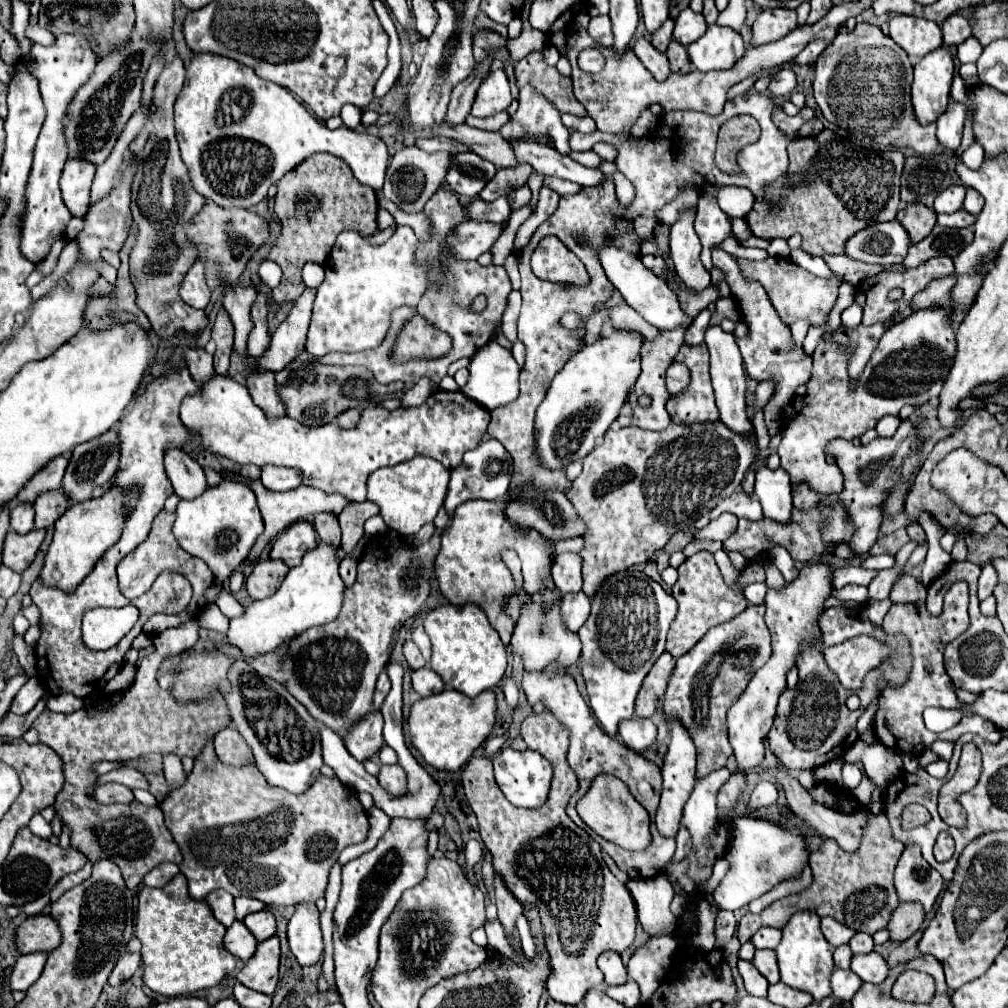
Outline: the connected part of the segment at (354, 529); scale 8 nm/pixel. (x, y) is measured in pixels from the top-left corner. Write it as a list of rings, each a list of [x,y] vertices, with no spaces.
[[[368,501],[368,510],[360,510],[361,504],[359,504],[359,509],[357,506],[347,506],[341,514],[339,514],[339,522],[341,522],[341,530],[343,530],[343,540],[341,540],[341,548],[345,552],[351,552],[359,538],[363,536],[363,524],[367,518],[379,514],[379,508],[375,506],[375,503]]]

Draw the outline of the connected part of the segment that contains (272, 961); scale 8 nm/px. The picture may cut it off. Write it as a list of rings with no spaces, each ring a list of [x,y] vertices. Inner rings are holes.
[[[273,936],[257,946],[255,954],[239,970],[237,980],[249,986],[251,990],[271,996],[277,986],[277,972],[279,972],[279,938]]]

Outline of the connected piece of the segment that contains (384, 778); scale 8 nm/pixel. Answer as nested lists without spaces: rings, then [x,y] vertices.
[[[383,764],[377,780],[389,794],[393,794],[393,796],[405,794],[405,784],[407,782],[405,782],[405,772],[403,772],[403,768],[399,764],[395,764],[395,766]]]

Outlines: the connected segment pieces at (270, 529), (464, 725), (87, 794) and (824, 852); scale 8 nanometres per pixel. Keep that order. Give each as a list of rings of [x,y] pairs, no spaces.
[[[253,482],[251,484],[255,496],[257,496],[257,502],[259,502],[259,510],[263,514],[263,520],[265,520],[265,532],[261,534],[261,540],[257,540],[257,544],[253,546],[253,552],[249,554],[249,562],[253,562],[255,558],[259,558],[261,550],[265,548],[265,544],[275,538],[281,530],[285,530],[287,526],[291,526],[293,522],[305,518],[305,516],[311,516],[311,514],[317,514],[317,512],[323,512],[323,510],[331,510],[335,514],[339,514],[347,504],[341,504],[345,502],[347,498],[341,496],[341,494],[327,494],[319,488],[311,488],[311,486],[299,486],[295,490],[289,490],[289,492],[271,492],[267,490],[261,482]]]
[[[443,690],[433,698],[421,698],[411,706],[407,720],[411,744],[429,766],[445,772],[457,772],[487,740],[495,724],[495,710],[497,704],[493,690],[485,690],[477,698],[469,698],[457,690]]]
[[[193,618],[193,620],[187,620],[185,624],[181,624],[177,628],[169,628],[165,632],[161,632],[161,636],[155,636],[153,638],[155,650],[151,654],[147,654],[139,662],[133,686],[127,688],[127,690],[121,690],[121,692],[105,696],[99,702],[101,706],[97,706],[93,710],[81,708],[81,710],[71,712],[71,714],[57,714],[57,712],[45,710],[33,722],[33,728],[39,732],[39,740],[43,744],[51,746],[63,758],[63,764],[65,764],[65,788],[63,788],[61,794],[57,794],[55,814],[69,828],[71,846],[77,848],[79,852],[83,852],[87,856],[87,860],[91,860],[91,862],[97,862],[99,858],[113,860],[121,868],[123,880],[125,880],[127,888],[131,888],[131,890],[137,888],[141,884],[143,876],[149,870],[153,870],[157,864],[161,864],[161,862],[179,864],[183,858],[181,858],[179,846],[175,844],[173,836],[169,834],[169,830],[165,826],[165,818],[163,818],[161,808],[147,808],[137,800],[133,800],[131,804],[99,804],[93,798],[95,782],[99,778],[99,774],[93,772],[93,766],[97,762],[103,762],[103,760],[113,760],[113,762],[137,760],[139,756],[145,756],[145,754],[151,754],[151,752],[159,752],[159,754],[175,752],[175,754],[181,754],[181,756],[195,758],[199,754],[199,750],[203,748],[203,744],[205,744],[205,736],[215,736],[219,730],[223,730],[227,726],[229,710],[227,710],[227,704],[225,704],[221,694],[217,694],[211,700],[207,698],[207,700],[199,700],[199,702],[195,702],[195,700],[179,702],[179,700],[173,698],[173,694],[169,690],[159,688],[157,678],[155,678],[155,674],[159,670],[159,664],[163,660],[167,660],[171,656],[177,656],[177,654],[183,654],[185,650],[189,650],[189,648],[193,648],[197,644],[199,628],[201,628],[199,620]]]
[[[815,784],[809,794],[813,800],[821,802],[827,808],[841,810],[843,814],[855,814],[855,812],[865,812],[867,824],[865,824],[865,834],[861,836],[861,844],[855,852],[845,852],[839,848],[839,844],[831,838],[827,838],[815,852],[809,856],[809,864],[813,870],[813,882],[809,888],[805,888],[799,894],[785,896],[781,900],[775,900],[771,906],[767,906],[759,914],[745,914],[739,924],[737,924],[737,936],[743,942],[751,940],[751,936],[761,928],[761,926],[773,926],[773,928],[783,928],[789,920],[791,914],[801,912],[801,910],[813,910],[819,916],[833,916],[841,924],[857,930],[857,932],[869,932],[875,934],[877,930],[887,926],[887,920],[891,912],[897,908],[897,892],[893,886],[893,870],[899,862],[901,852],[905,846],[889,836],[889,828],[883,826],[883,814],[873,814],[865,806],[861,806],[853,794],[845,788],[833,786],[833,784]]]

